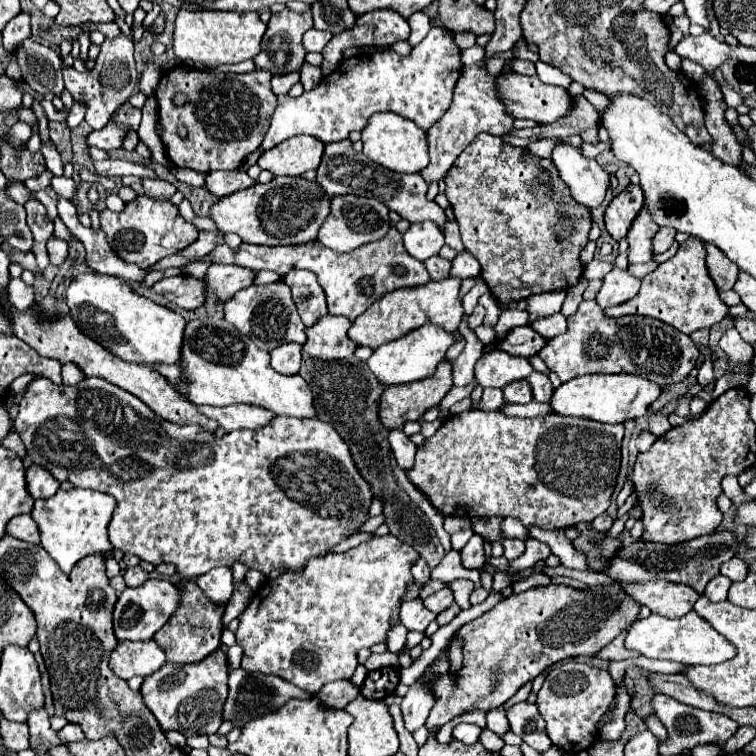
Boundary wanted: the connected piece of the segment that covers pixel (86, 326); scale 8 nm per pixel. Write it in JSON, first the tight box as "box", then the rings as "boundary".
{"box":[66,273,186,365],"boundary":[[[96,273],[76,275],[68,285],[66,303],[70,307],[70,317],[80,331],[98,341],[116,357],[142,365],[152,365],[154,361],[176,365],[180,361],[182,333],[186,325],[184,317],[138,295],[128,283]]]}

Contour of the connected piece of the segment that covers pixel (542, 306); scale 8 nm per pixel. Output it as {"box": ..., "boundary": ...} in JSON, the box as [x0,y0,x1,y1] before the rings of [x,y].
{"box":[526,291,566,323],"boundary":[[[552,291],[552,293],[540,293],[526,299],[526,311],[528,311],[528,323],[536,321],[546,315],[554,315],[560,311],[562,301],[566,299],[566,291]]]}

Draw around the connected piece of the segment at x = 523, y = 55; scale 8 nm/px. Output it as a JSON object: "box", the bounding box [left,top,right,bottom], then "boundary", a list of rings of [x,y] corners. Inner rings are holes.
{"box":[516,39,539,63],"boundary":[[[520,39],[516,43],[516,57],[520,57],[522,60],[527,60],[536,63],[539,60],[538,53],[532,52],[526,47],[526,41]]]}

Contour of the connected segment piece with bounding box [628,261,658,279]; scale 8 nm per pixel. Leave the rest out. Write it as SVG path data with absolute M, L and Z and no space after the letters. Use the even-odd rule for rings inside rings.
M648 261L648 263L640 263L640 265L630 265L628 269L630 269L632 275L638 275L638 277L642 279L642 277L646 277L650 271L654 271L656 267L658 267L656 261Z

